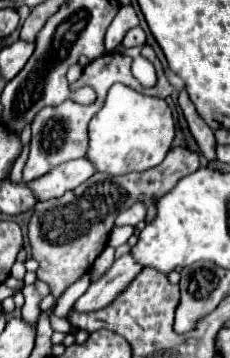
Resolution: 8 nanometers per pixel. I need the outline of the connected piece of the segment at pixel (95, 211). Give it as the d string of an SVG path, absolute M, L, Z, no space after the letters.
M172 148L162 164L146 172L130 172L122 176L106 176L98 172L76 190L70 190L54 200L38 202L28 222L28 240L32 246L32 258L40 264L36 274L50 286L54 306L62 292L92 268L94 260L106 246L106 238L114 226L118 212L136 202L142 202L146 206L146 222L154 220L156 202L166 192L170 192L174 184L182 180L182 176L188 176L198 168L200 156L196 152L188 148Z

